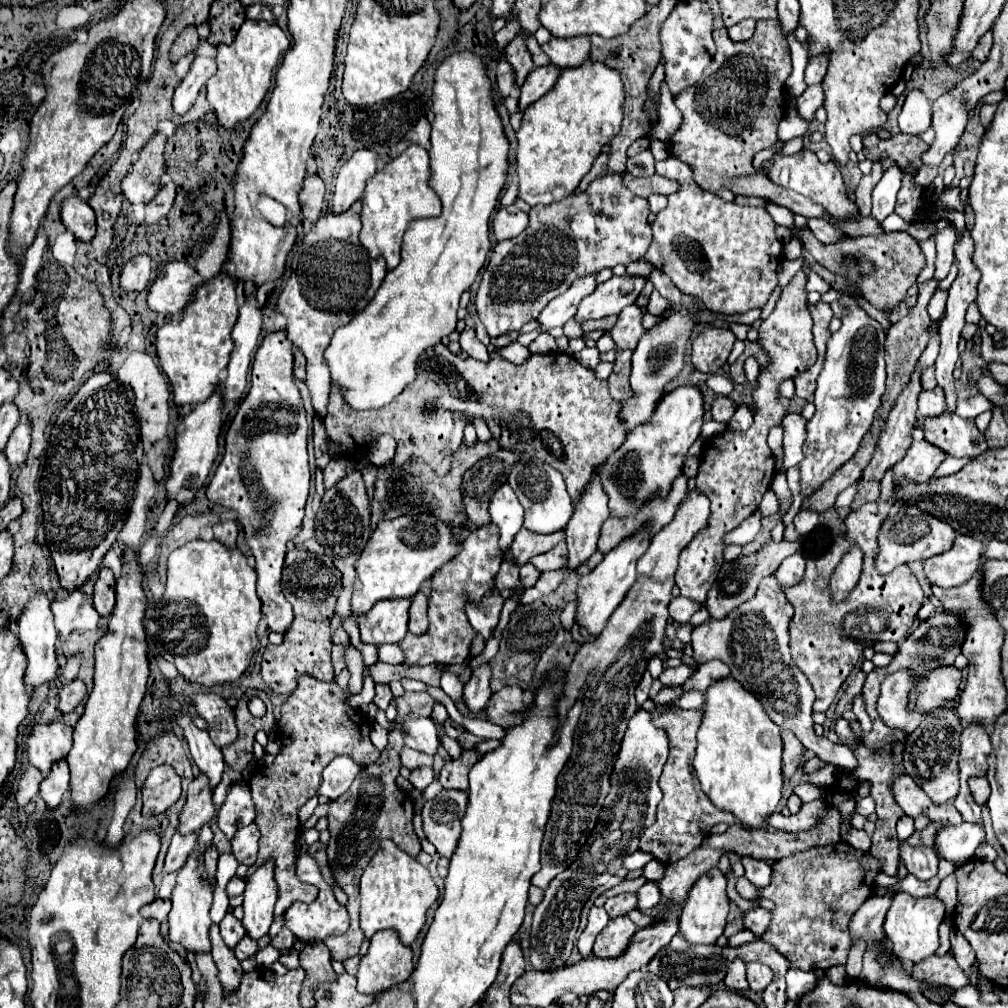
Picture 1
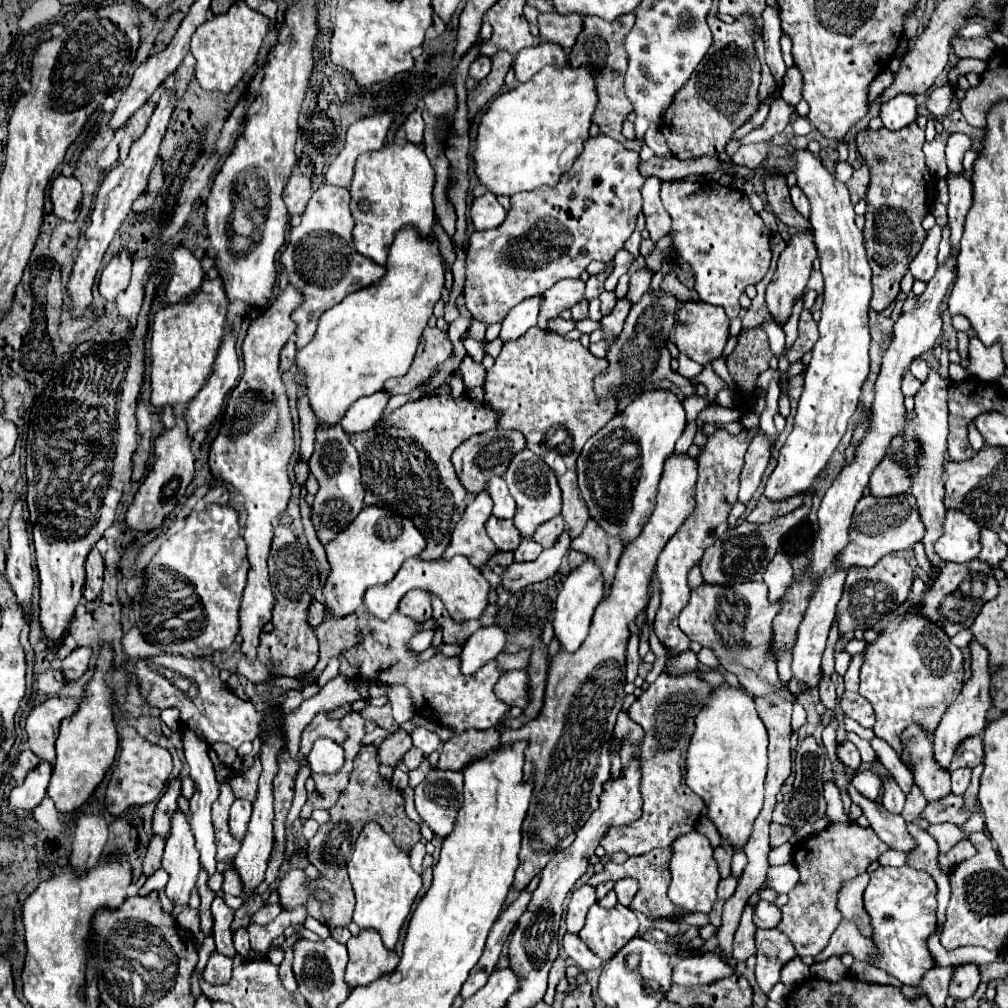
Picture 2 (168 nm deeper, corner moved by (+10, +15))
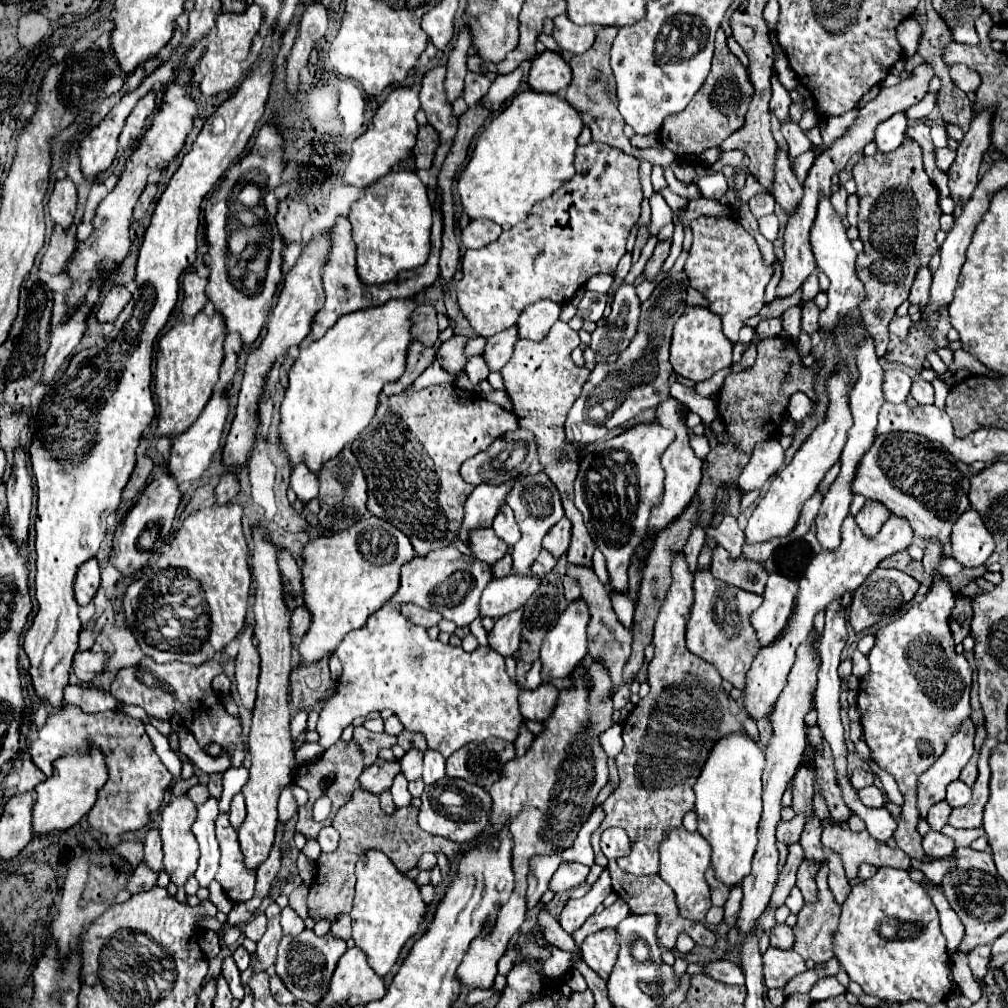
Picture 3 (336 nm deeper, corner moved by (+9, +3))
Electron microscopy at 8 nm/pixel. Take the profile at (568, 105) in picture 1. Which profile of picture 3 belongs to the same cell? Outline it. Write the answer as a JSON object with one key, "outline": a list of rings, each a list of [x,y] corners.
{"outline":[[[531,89],[517,93],[509,101],[509,105],[503,111],[499,111],[489,125],[485,125],[473,149],[471,161],[457,179],[457,191],[463,211],[471,219],[487,217],[497,225],[517,225],[519,221],[523,221],[537,201],[551,197],[559,187],[563,187],[565,181],[569,181],[575,175],[573,161],[575,161],[577,137],[581,135],[581,131],[583,131],[581,113],[573,105],[569,105],[567,99],[563,99],[561,95],[537,93]]]}

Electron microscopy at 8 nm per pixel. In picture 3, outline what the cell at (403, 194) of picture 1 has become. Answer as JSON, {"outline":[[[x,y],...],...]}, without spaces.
{"outline":[[[395,165],[385,177],[379,177],[373,185],[365,189],[365,195],[351,205],[349,221],[353,225],[353,241],[357,245],[357,273],[367,285],[381,285],[397,277],[403,269],[415,269],[427,261],[429,255],[429,235],[431,235],[431,205],[427,197],[427,185],[421,183],[419,175],[411,169]]]}

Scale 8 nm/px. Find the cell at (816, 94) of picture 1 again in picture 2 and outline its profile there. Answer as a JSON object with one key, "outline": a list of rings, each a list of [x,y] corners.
{"outline":[[[782,99],[772,101],[770,105],[770,113],[766,117],[766,121],[762,123],[762,127],[750,131],[748,135],[744,135],[740,139],[740,145],[750,145],[750,143],[762,143],[772,139],[776,133],[782,133],[784,127],[788,125],[788,121],[792,119],[794,109],[790,109],[790,105],[786,105]]]}

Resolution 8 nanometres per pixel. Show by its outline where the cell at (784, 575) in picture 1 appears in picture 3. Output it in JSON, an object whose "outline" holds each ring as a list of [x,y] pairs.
{"outline":[[[771,573],[763,593],[763,605],[751,615],[751,625],[757,631],[761,645],[773,643],[773,639],[785,629],[791,615],[797,593],[797,581]]]}

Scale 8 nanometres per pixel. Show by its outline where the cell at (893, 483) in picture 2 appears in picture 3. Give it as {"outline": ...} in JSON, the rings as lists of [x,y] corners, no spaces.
{"outline":[[[867,499],[863,509],[855,515],[855,521],[867,537],[873,537],[881,529],[881,525],[889,519],[889,515],[891,515],[891,511],[885,505],[879,505],[879,501]]]}

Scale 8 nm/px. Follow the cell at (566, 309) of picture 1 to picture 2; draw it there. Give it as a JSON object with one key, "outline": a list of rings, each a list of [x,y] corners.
{"outline":[[[530,297],[522,303],[518,303],[502,321],[502,329],[500,329],[500,339],[502,343],[514,341],[518,337],[522,337],[530,327],[536,325],[538,319],[538,297]]]}

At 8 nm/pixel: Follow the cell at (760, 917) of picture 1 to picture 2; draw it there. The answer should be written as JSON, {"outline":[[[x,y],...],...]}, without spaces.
{"outline":[[[768,901],[756,903],[754,923],[758,929],[774,929],[780,923],[780,919],[782,919],[782,913],[774,903],[768,903]]]}

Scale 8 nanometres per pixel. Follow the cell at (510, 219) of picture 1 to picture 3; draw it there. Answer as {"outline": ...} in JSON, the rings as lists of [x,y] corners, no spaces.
{"outline":[[[471,219],[469,225],[461,233],[461,241],[467,249],[479,249],[501,235],[501,227],[487,219]]]}

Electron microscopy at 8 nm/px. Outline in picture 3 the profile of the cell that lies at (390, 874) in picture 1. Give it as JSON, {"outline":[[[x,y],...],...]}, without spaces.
{"outline":[[[369,849],[367,853],[363,853],[363,857],[359,857],[355,875],[357,887],[351,911],[353,919],[351,937],[355,939],[355,945],[367,955],[367,961],[373,967],[373,971],[385,977],[395,965],[405,941],[413,933],[417,933],[421,917],[427,911],[427,905],[421,899],[417,883],[407,875],[401,875],[399,869],[395,869],[395,865],[391,863],[391,859],[379,849]]]}

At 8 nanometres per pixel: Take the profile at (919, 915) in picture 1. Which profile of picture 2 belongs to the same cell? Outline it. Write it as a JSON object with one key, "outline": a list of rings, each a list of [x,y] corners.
{"outline":[[[878,867],[870,875],[870,883],[864,891],[864,909],[870,915],[872,923],[872,943],[878,949],[878,959],[870,959],[870,963],[892,977],[896,977],[904,985],[918,987],[924,973],[936,967],[932,953],[928,949],[928,937],[936,929],[936,883],[926,871],[918,871],[912,867]]]}

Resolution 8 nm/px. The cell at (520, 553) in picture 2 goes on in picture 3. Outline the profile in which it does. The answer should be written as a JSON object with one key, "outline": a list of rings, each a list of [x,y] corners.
{"outline":[[[541,551],[539,557],[537,557],[537,561],[531,565],[531,573],[533,575],[547,575],[555,567],[555,563],[557,561],[547,551]]]}

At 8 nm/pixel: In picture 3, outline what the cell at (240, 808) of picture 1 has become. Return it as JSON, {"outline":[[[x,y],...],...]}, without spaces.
{"outline":[[[221,813],[215,821],[217,841],[221,847],[221,863],[215,875],[217,883],[223,887],[227,897],[235,903],[253,897],[255,873],[247,871],[243,865],[243,855],[237,841],[237,831],[231,827],[227,813]]]}

